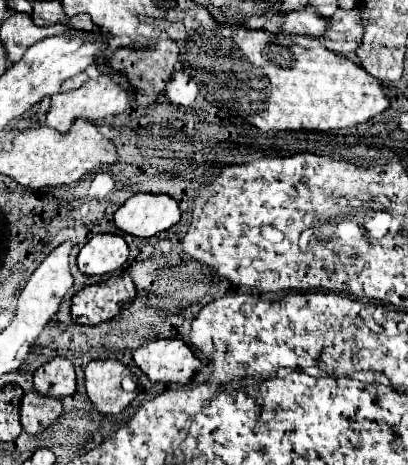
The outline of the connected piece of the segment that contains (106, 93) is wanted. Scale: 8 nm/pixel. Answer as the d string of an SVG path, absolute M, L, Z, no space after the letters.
M102 74L98 80L88 80L78 90L56 94L56 98L52 98L50 110L44 118L44 126L50 126L50 128L58 130L60 134L66 134L70 130L70 126L74 124L74 120L78 120L78 118L102 120L108 116L116 116L116 114L128 110L130 102L132 102L132 92L128 88L122 88L116 82L112 82L110 76Z

